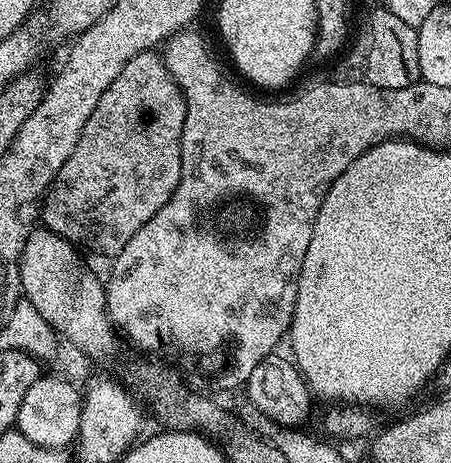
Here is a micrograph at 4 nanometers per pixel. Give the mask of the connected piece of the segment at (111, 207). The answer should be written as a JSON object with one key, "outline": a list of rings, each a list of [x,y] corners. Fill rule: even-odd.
{"outline":[[[155,51],[137,53],[121,73],[101,93],[97,109],[89,113],[85,129],[77,141],[77,149],[69,153],[69,161],[61,165],[57,177],[41,204],[41,223],[46,230],[56,231],[63,239],[114,257],[129,245],[133,233],[173,197],[177,181],[181,181],[181,133],[185,129],[185,101],[181,89],[163,64],[162,54]]]}

